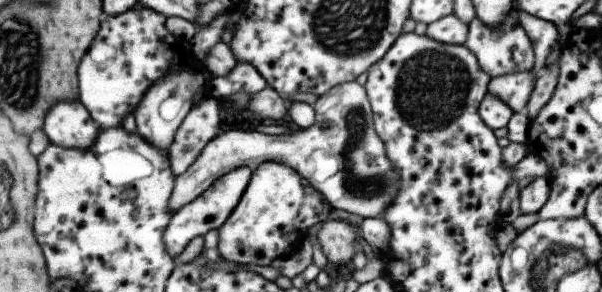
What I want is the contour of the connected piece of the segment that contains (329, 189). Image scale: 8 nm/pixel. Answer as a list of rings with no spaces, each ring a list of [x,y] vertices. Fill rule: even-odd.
[[[355,80],[335,85],[332,89],[317,97],[311,105],[313,109],[313,122],[304,129],[298,129],[291,133],[280,135],[264,135],[254,130],[237,129],[234,126],[224,126],[221,130],[200,150],[196,159],[188,166],[188,169],[180,175],[174,176],[172,191],[168,196],[168,211],[174,213],[187,203],[194,201],[205,189],[208,189],[215,179],[218,179],[227,171],[246,166],[248,169],[256,169],[257,165],[264,162],[276,162],[293,169],[300,177],[304,177],[334,210],[342,209],[346,213],[358,215],[358,217],[380,217],[389,207],[399,190],[399,175],[387,158],[385,147],[378,134],[374,131],[371,109],[363,86]]]

